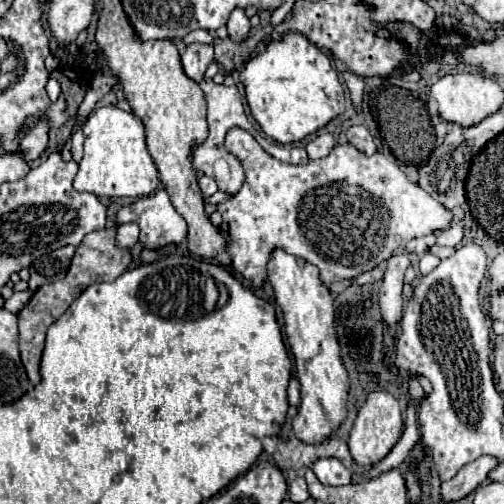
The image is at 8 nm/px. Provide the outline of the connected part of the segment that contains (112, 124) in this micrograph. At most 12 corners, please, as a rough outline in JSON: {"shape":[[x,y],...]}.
{"shape":[[98,107],[84,123],[76,191],[144,197],[158,187],[142,121]]}

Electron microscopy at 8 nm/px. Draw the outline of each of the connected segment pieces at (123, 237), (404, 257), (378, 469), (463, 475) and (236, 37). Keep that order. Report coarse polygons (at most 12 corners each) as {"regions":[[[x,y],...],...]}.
{"regions":[[[136,223],[118,225],[116,241],[120,247],[132,247],[138,241]],[[410,255],[388,259],[380,287],[384,321],[394,327],[402,317],[402,279]],[[416,401],[408,403],[406,429],[378,465],[350,483],[370,481],[398,467],[420,441]],[[492,455],[464,465],[442,483],[444,501],[456,501],[474,491],[500,465]],[[236,7],[228,19],[230,39],[240,43],[250,31],[244,9]]]}

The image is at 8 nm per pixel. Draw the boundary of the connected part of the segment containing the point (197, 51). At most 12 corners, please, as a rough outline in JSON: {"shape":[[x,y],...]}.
{"shape":[[194,43],[182,55],[184,73],[200,83],[214,61],[212,45]]}

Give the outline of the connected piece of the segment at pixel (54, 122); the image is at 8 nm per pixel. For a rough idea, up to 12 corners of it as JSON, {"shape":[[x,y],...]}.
{"shape":[[64,97],[52,103],[42,119],[50,127],[60,127],[66,121]]}

